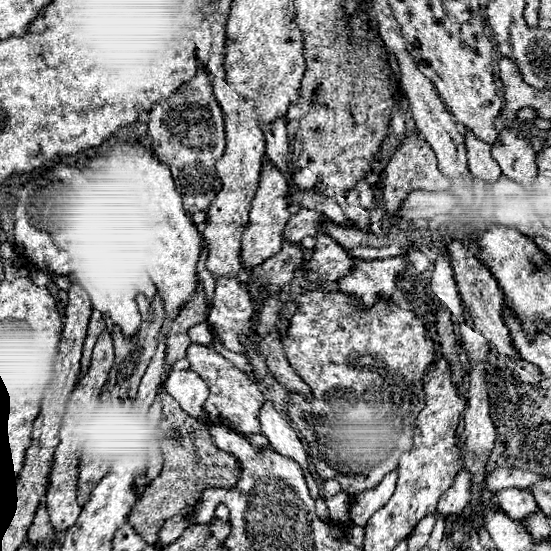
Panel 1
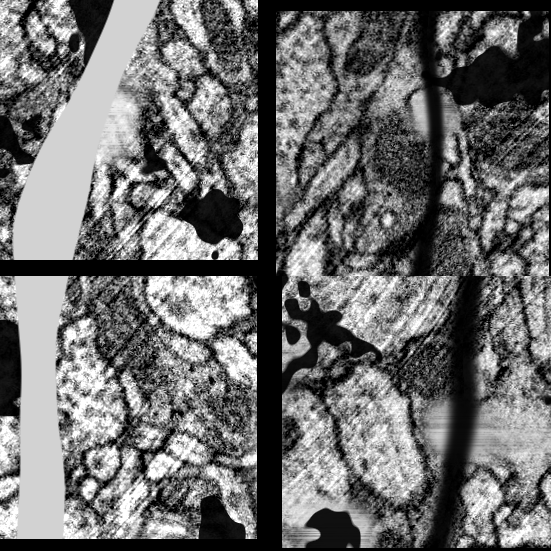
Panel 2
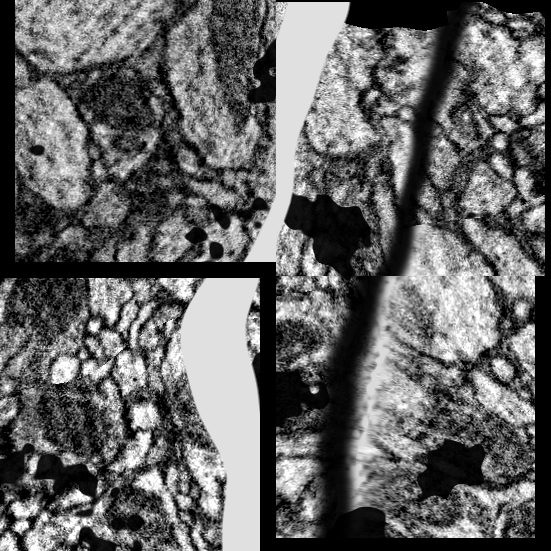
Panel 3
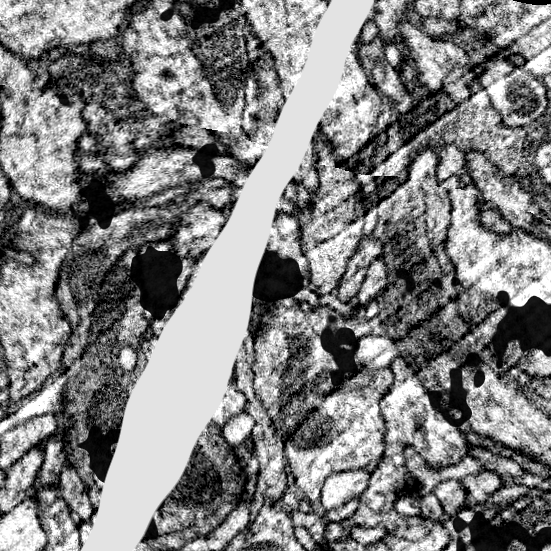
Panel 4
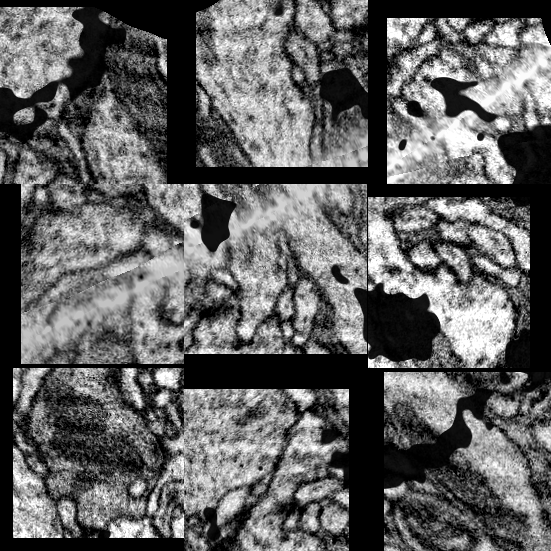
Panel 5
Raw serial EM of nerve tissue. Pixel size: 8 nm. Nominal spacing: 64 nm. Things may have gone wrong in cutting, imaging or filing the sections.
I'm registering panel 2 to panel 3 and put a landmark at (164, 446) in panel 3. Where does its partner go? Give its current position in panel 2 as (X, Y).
(460, 169)

